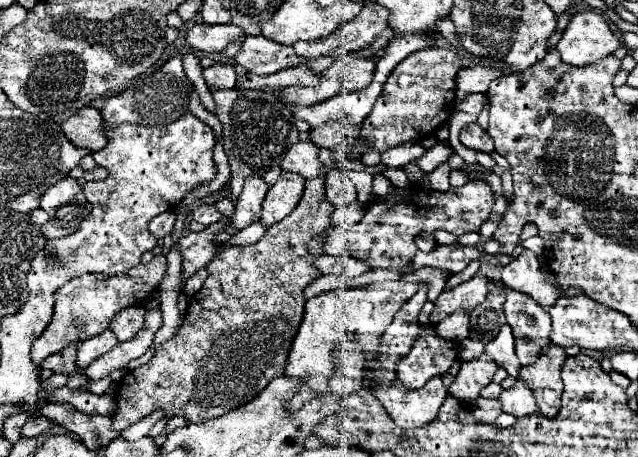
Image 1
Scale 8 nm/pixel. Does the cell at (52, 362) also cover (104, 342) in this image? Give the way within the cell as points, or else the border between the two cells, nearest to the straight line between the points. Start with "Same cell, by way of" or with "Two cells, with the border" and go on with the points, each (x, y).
Two cells, with the border (77, 344), (77, 370)

